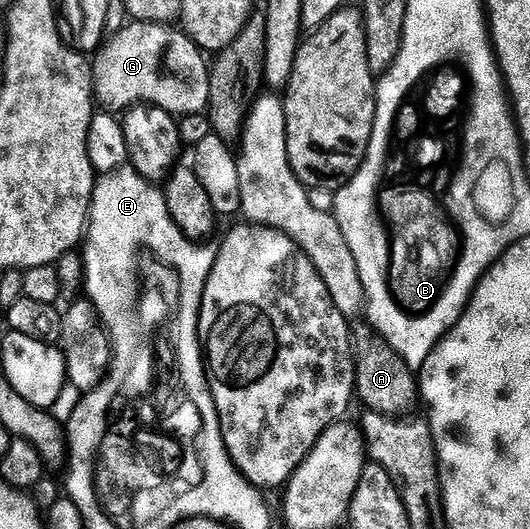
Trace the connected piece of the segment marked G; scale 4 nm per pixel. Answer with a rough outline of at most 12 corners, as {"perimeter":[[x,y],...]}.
{"perimeter":[[132,22],[91,61],[108,108],[198,115],[209,61],[183,30]]}

